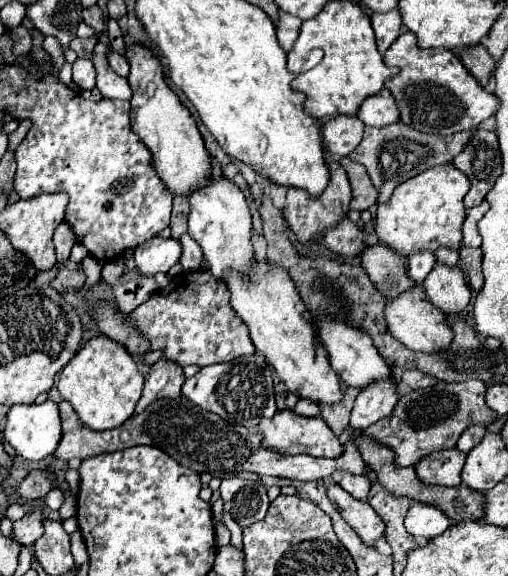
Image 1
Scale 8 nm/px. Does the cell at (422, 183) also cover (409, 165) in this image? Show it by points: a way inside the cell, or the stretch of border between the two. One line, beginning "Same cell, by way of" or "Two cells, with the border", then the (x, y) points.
Two cells, with the border (378, 205), (389, 202), (395, 188), (399, 184), (414, 178), (417, 174), (422, 174), (425, 170), (435, 169), (437, 166), (455, 164)

